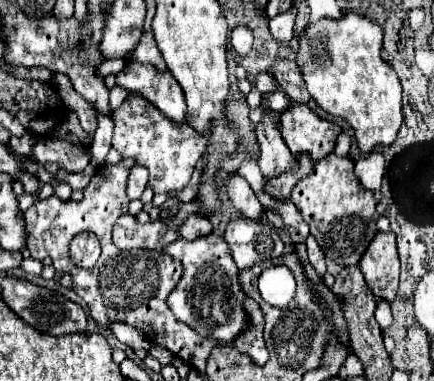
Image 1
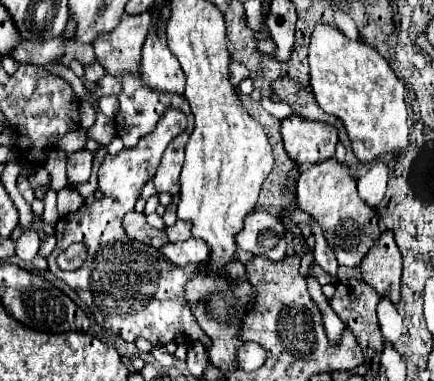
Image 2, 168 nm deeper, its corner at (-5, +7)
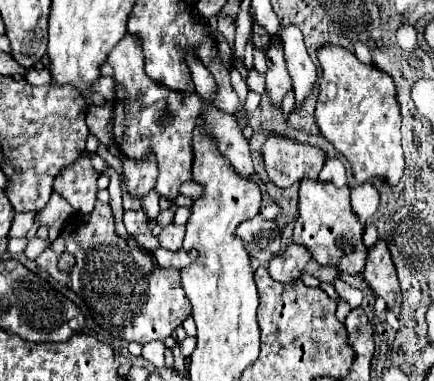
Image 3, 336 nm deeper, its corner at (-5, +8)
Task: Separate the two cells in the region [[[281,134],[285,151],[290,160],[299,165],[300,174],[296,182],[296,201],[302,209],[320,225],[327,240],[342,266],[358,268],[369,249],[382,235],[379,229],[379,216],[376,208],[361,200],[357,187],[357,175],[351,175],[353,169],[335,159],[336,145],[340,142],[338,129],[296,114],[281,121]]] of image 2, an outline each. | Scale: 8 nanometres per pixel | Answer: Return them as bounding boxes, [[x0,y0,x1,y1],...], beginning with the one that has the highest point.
[[281,114,340,172],[296,157,382,268]]

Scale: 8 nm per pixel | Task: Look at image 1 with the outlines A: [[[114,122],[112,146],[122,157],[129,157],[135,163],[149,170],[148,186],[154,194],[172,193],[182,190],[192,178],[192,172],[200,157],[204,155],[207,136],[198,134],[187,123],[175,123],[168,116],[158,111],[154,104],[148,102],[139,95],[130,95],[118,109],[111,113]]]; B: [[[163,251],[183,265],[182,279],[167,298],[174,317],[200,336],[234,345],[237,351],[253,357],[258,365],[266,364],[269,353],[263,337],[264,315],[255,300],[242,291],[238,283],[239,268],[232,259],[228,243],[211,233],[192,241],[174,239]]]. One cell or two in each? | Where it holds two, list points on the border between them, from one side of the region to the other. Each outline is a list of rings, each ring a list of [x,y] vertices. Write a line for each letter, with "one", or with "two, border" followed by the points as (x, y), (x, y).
A: one
B: two, border (247, 296), (242, 306), (249, 319), (248, 326), (229, 343)

